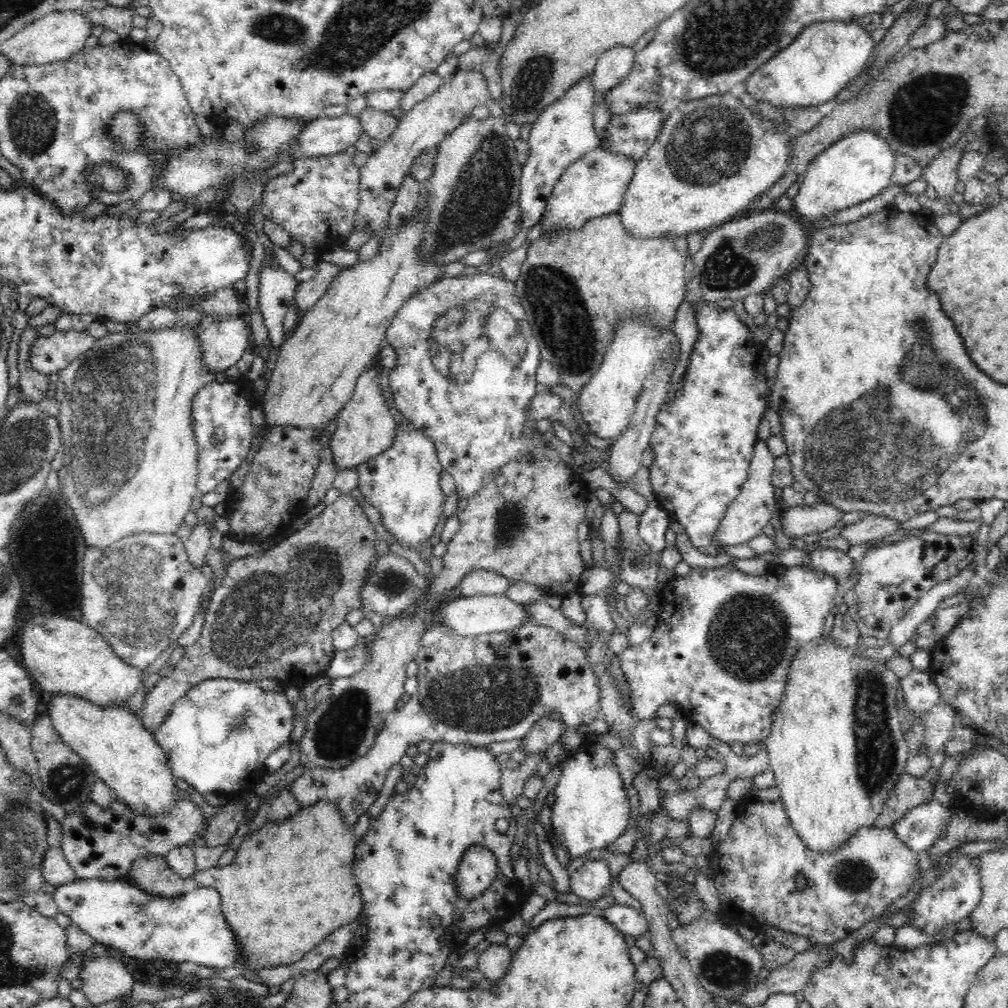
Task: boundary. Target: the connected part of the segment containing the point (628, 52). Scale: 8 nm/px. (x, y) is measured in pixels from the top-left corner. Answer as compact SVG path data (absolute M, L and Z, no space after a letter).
M616 44L616 48L603 52L597 60L595 73L592 76L595 94L606 96L606 92L621 84L634 67L636 53L631 46L621 44Z

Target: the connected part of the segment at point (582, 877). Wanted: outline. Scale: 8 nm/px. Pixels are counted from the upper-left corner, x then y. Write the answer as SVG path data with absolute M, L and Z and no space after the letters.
M584 859L584 864L571 873L571 892L584 898L584 902L593 903L609 895L612 884L611 876L610 868L604 859Z

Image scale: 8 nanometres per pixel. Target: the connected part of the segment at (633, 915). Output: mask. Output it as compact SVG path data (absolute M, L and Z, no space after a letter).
M616 903L611 908L599 913L604 915L604 919L610 925L614 925L616 929L620 930L622 935L628 935L635 939L649 936L650 929L648 929L646 916L630 906L621 906Z

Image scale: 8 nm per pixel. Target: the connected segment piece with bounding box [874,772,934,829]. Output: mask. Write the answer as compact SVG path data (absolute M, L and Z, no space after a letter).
M905 772L899 778L874 826L892 829L911 808L930 802L933 799L933 792L931 780Z

